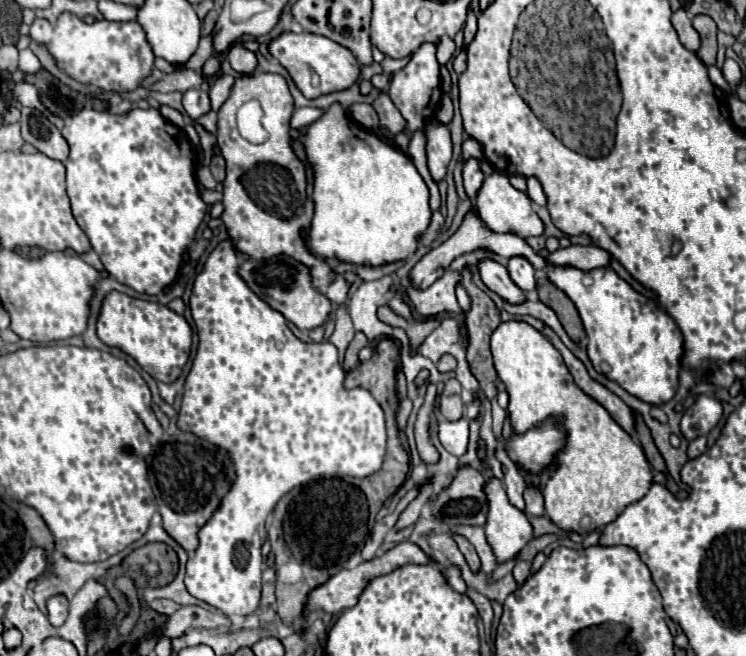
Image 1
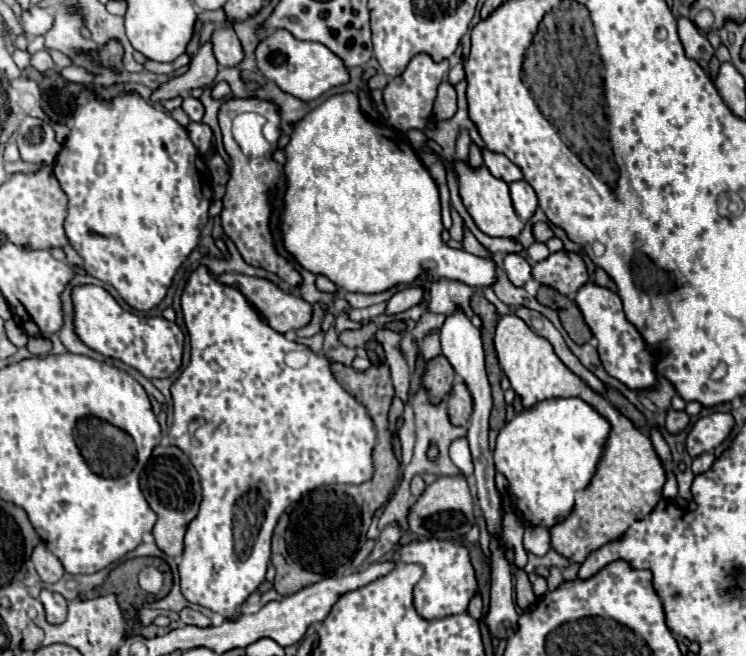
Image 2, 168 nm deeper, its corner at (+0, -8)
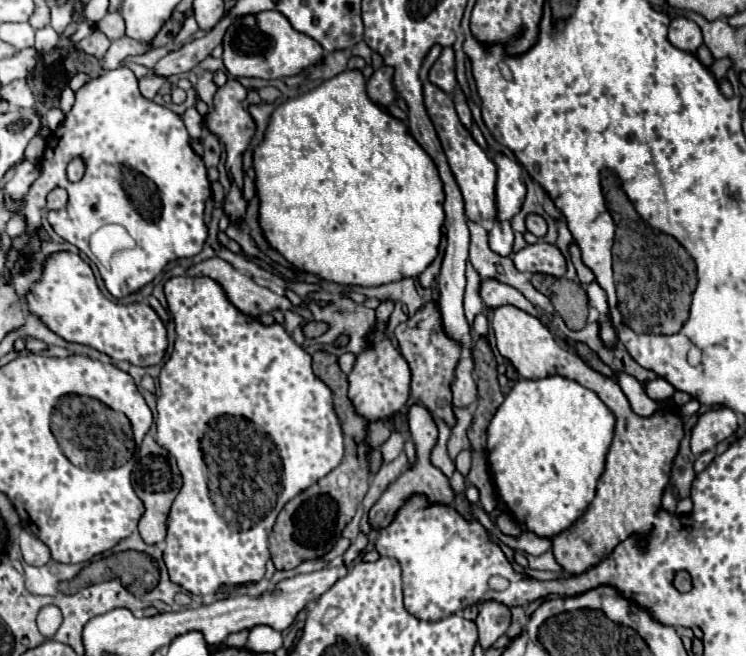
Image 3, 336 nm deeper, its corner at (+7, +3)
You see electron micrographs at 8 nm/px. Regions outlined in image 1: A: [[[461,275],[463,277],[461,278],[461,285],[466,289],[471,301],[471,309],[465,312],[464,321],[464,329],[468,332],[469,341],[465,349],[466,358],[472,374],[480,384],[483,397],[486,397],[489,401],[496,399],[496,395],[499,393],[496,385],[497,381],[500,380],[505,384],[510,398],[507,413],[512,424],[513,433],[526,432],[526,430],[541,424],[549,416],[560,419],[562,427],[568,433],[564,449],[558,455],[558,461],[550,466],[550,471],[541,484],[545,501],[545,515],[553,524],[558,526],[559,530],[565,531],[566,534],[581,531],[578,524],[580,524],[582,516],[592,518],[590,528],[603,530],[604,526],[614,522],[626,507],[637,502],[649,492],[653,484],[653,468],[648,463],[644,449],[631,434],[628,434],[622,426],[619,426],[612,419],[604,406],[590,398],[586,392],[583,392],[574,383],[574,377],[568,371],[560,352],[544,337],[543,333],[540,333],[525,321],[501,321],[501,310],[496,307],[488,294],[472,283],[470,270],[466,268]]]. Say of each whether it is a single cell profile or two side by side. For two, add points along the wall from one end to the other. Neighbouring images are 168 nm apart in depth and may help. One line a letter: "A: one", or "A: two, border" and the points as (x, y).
A: two, border (501, 321), (490, 336), (492, 363), (499, 379)

